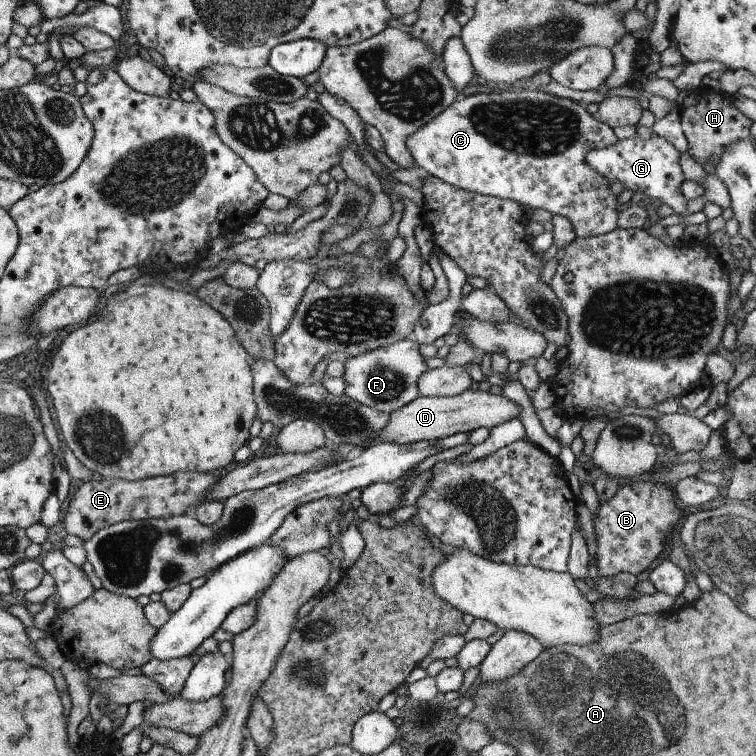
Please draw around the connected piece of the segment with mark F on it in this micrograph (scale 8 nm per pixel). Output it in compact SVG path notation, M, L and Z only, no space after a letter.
M411 337L346 358L342 365L343 395L383 414L393 412L417 397L417 378L428 369L423 354L419 354L419 343Z

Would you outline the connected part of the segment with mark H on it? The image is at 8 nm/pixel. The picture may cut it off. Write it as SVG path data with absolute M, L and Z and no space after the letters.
M705 87L698 89L693 104L691 104L691 106L678 106L678 113L681 130L686 138L688 146L687 154L689 154L689 156L693 158L693 161L698 165L707 161L713 165L715 170L715 166L717 166L717 162L719 162L721 152L723 152L723 150L725 150L725 148L727 148L731 142L749 138L749 126L751 125L752 121L739 112L739 110L737 110L737 108L735 108L735 106L733 106L733 104L730 102L728 97L719 91L715 92L706 89Z

